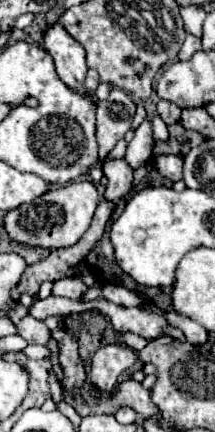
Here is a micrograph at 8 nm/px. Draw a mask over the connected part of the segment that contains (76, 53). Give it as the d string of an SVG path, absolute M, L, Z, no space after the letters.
M51 25L43 37L43 47L51 53L59 79L91 103L99 103L95 91L85 85L87 63L81 43L77 43L61 25Z

